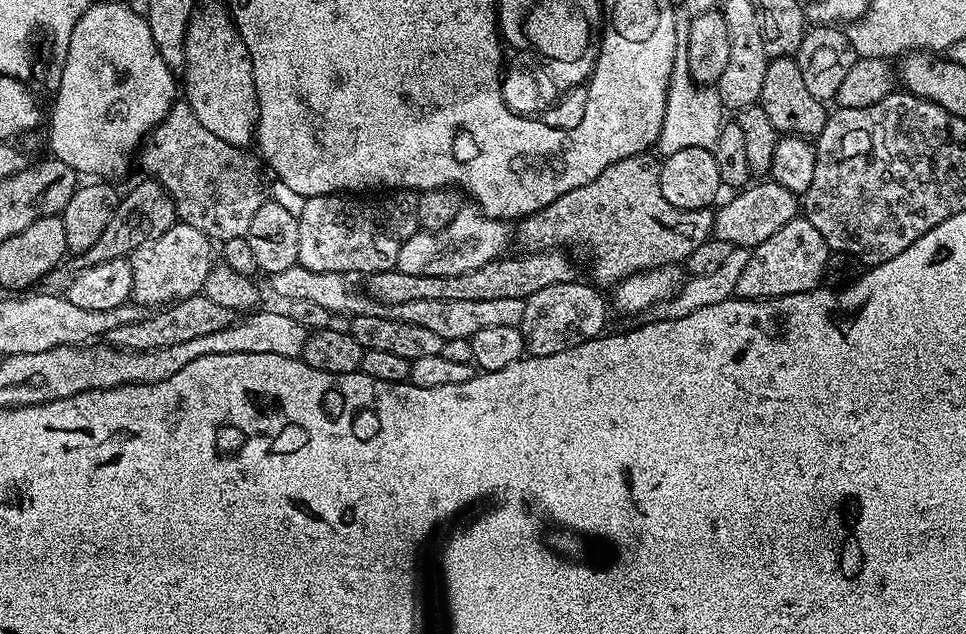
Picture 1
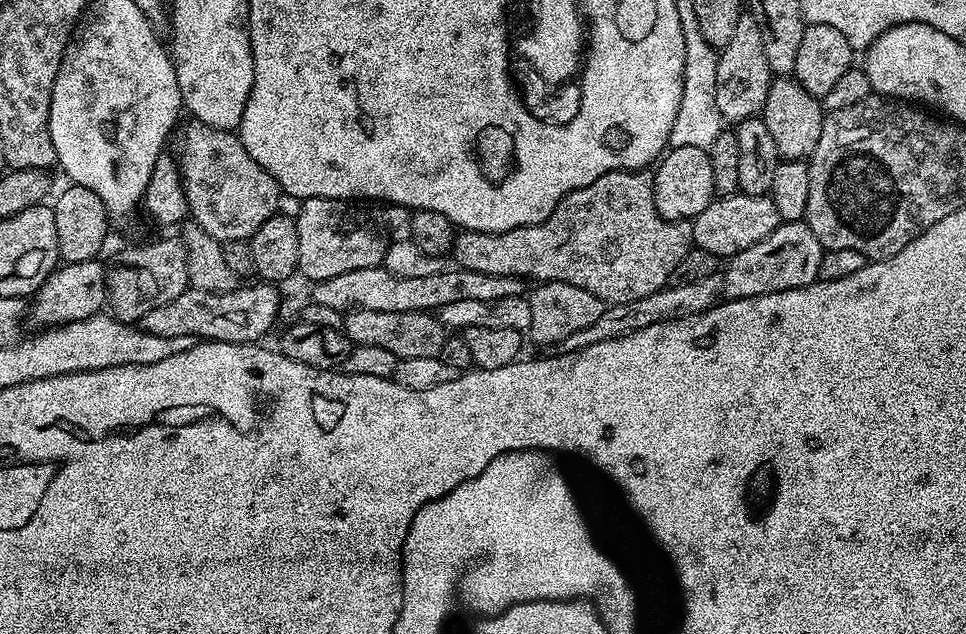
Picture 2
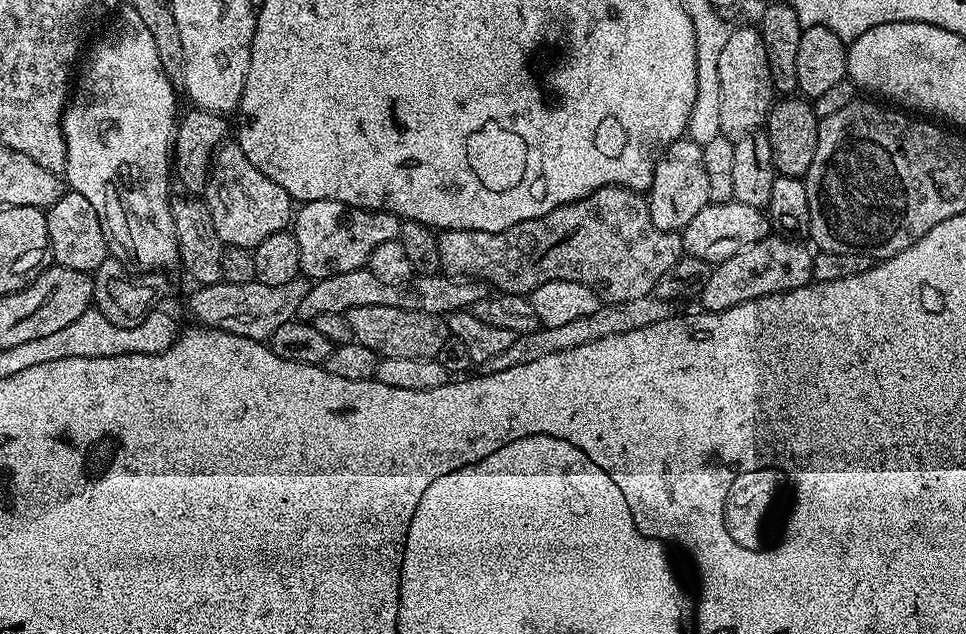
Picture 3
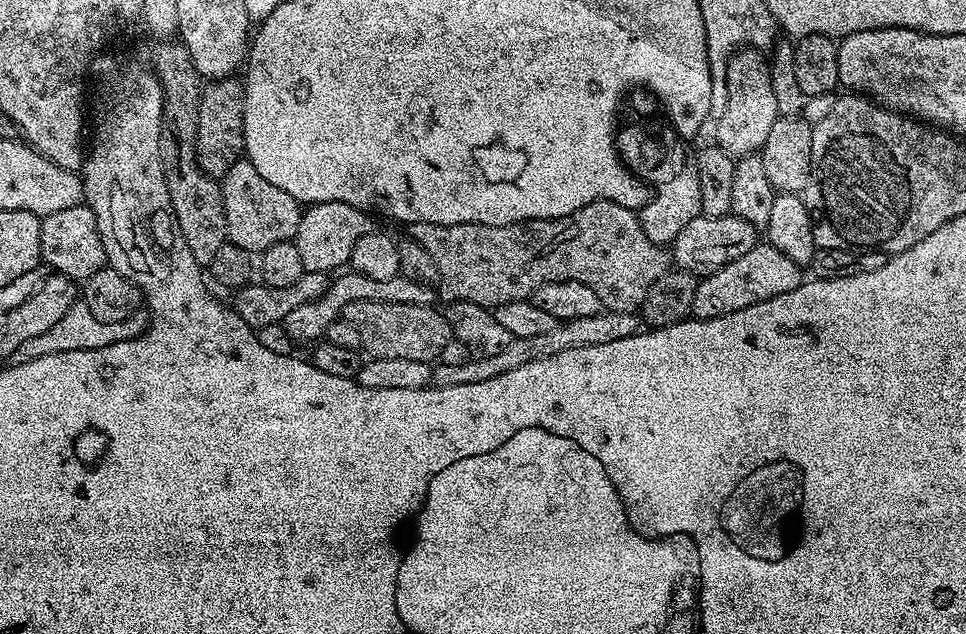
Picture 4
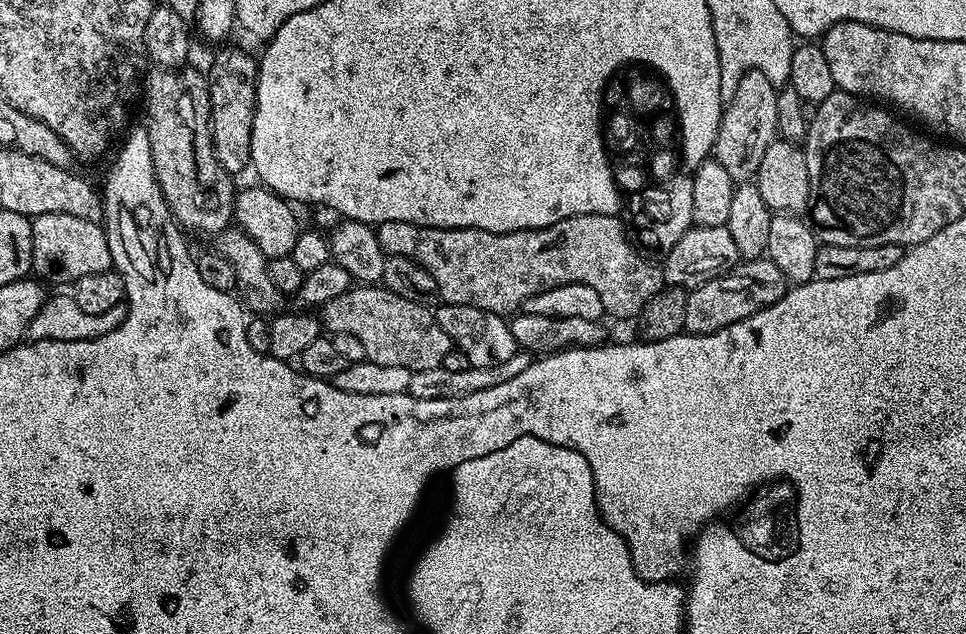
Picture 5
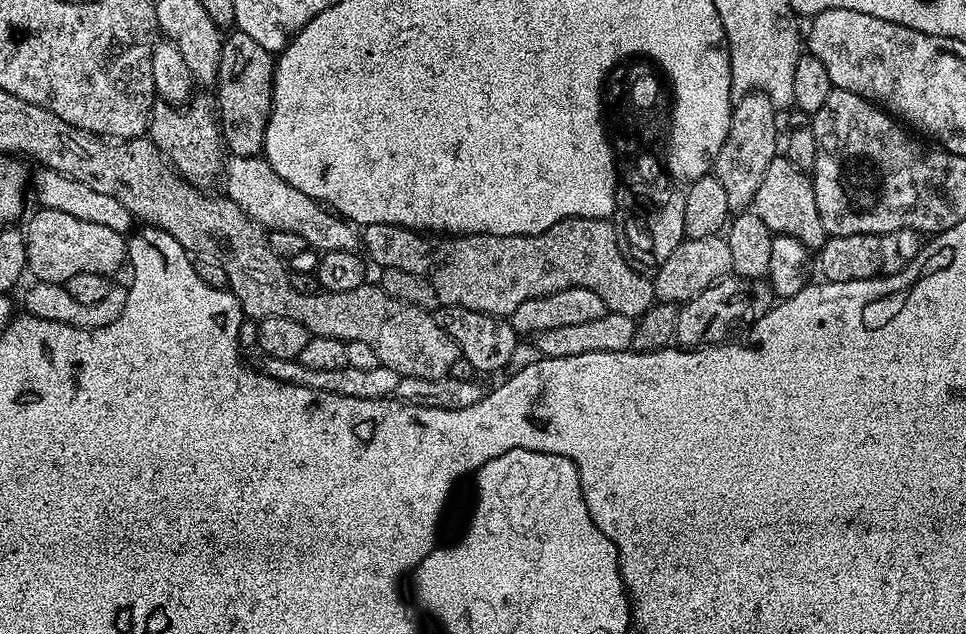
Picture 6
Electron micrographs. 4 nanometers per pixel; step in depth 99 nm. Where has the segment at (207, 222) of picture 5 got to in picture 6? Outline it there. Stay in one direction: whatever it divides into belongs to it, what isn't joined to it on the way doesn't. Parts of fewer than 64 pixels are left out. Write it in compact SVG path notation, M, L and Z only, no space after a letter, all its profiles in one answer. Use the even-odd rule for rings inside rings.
M193 95L191 100L179 106L158 102L152 108L152 118L148 122L146 135L188 184L208 190L215 180L217 183L221 179L226 156L222 151L218 112L211 95Z

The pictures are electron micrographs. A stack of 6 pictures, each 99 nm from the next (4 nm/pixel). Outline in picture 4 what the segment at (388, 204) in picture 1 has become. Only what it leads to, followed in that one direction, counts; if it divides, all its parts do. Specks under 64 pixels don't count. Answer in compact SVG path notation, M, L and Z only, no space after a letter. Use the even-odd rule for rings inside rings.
M322 202L305 207L300 214L294 241L298 246L298 255L302 258L304 271L332 274L343 269L352 259L352 251L354 246L358 246L358 238L373 231L372 220L369 213L354 206L346 206L346 202Z

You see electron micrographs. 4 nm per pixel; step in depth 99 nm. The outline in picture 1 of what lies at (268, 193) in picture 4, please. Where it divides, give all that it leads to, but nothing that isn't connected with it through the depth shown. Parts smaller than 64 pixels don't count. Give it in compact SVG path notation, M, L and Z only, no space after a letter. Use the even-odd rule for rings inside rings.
M177 102L173 104L166 116L162 118L160 124L144 137L138 148L138 153L140 153L140 164L144 167L143 175L145 177L158 180L160 185L164 187L168 197L174 202L179 223L194 226L194 230L202 230L202 234L206 234L214 242L223 242L230 238L247 236L248 231L250 230L250 222L253 220L254 214L258 210L258 206L262 206L266 199L266 180L264 184L264 176L260 173L260 168L262 169L261 161L257 159L255 155L252 157L251 154L248 153L248 150L234 146L230 142L222 142L222 138L218 138L216 135L210 134L210 130L206 130L206 126L202 126L202 122L198 122L198 118L194 114L194 110L187 104L187 102Z

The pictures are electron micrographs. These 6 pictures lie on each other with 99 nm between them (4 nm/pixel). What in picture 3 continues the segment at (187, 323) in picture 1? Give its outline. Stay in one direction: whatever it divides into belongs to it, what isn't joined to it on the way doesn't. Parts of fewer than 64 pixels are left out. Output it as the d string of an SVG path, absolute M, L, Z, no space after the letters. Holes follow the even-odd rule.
M304 278L286 282L286 286L266 286L255 279L245 284L206 284L197 287L197 292L189 298L188 312L197 325L268 342L278 326L297 319L296 311L302 306L302 298L306 298L309 287L309 281Z

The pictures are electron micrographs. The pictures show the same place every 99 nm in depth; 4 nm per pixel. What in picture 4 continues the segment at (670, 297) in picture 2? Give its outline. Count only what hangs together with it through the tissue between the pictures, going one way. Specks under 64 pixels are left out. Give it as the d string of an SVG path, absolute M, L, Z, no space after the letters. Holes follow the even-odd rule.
M602 310L590 318L574 318L567 322L557 323L554 330L546 334L538 334L534 338L513 338L506 350L494 354L494 358L471 358L462 365L444 365L437 363L434 368L434 380L441 388L446 386L466 386L470 382L486 382L486 378L498 378L498 374L506 374L506 370L518 370L518 366L526 366L526 362L538 362L538 358L550 358L554 354L562 354L562 350L581 348L582 346L606 346L606 342L614 342L618 338L630 338L641 331L642 320L636 312L610 312Z

